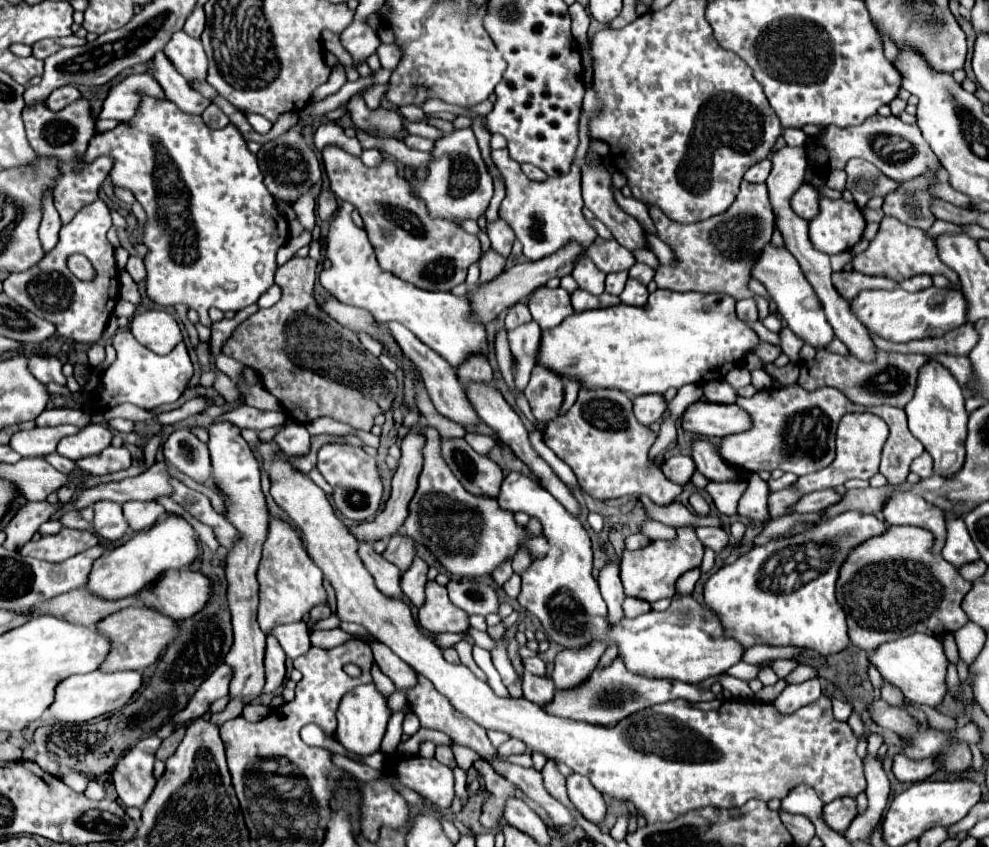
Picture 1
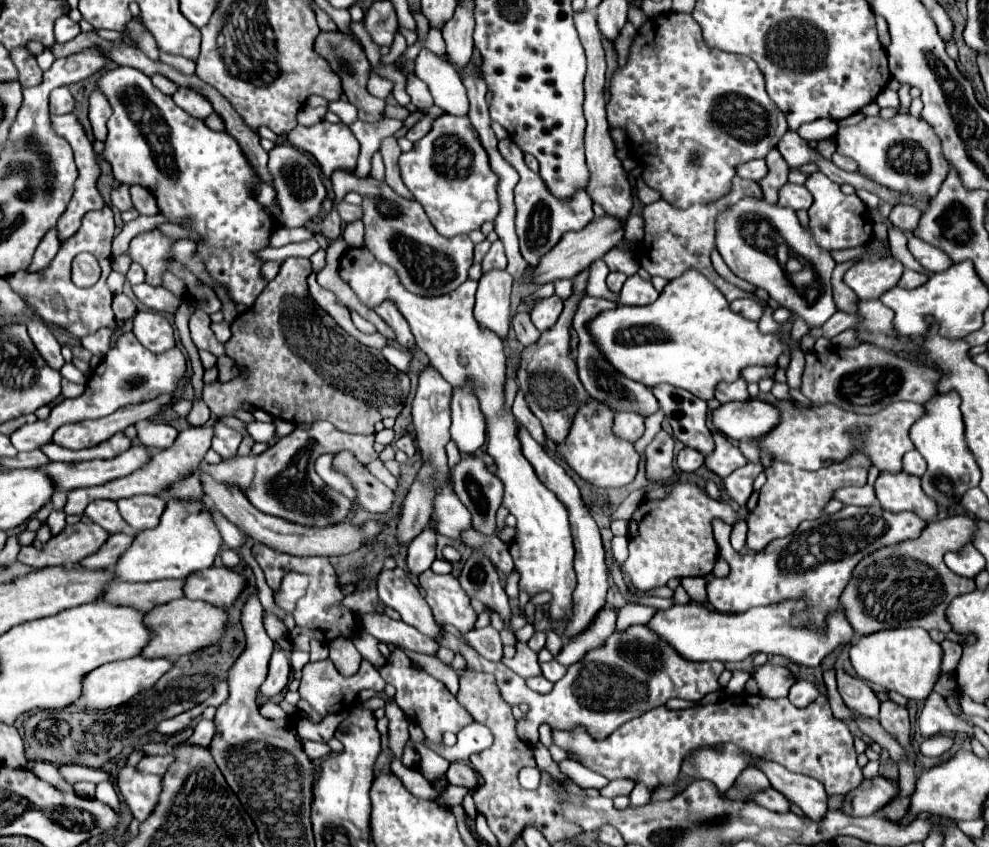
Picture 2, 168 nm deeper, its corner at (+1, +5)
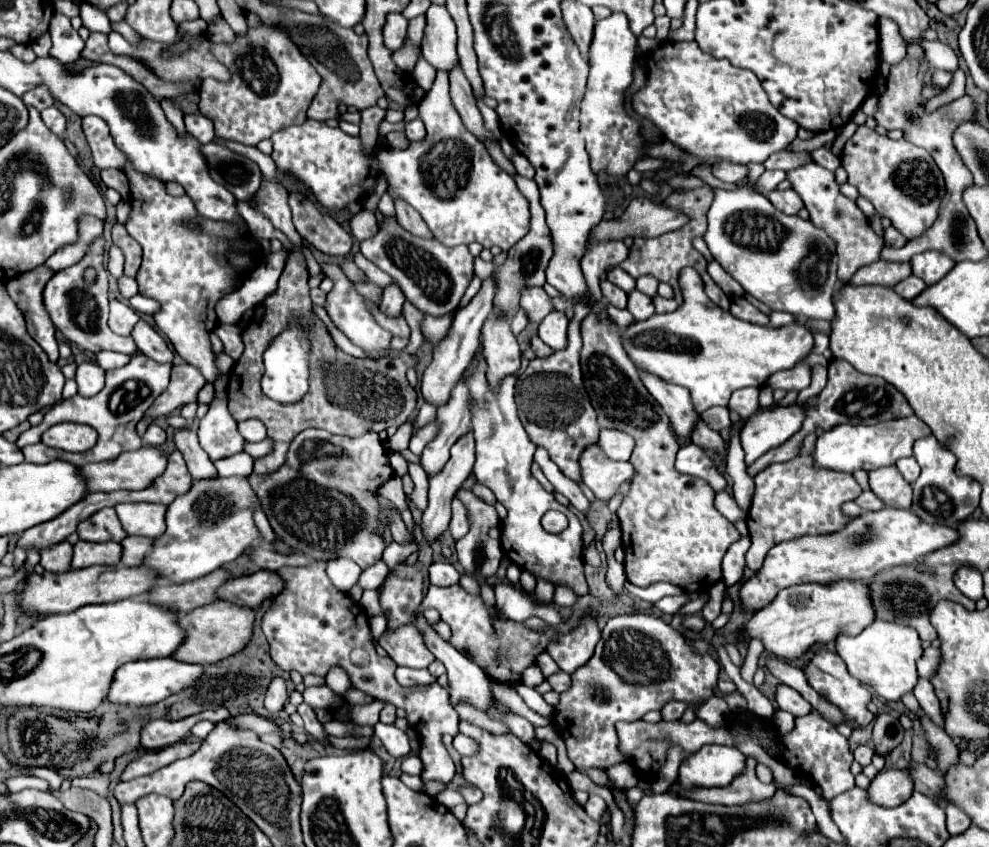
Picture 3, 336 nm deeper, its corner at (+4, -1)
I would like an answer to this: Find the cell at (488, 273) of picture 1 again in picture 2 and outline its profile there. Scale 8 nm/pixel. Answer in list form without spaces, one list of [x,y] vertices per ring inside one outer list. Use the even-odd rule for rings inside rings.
[[[507,270],[483,272],[475,294],[475,318],[497,336],[509,330],[509,296],[513,276]]]

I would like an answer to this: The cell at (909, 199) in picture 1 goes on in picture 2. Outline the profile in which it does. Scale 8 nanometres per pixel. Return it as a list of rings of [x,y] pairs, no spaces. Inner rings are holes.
[[[893,206],[889,220],[901,230],[915,230],[919,226],[923,210],[917,206]]]

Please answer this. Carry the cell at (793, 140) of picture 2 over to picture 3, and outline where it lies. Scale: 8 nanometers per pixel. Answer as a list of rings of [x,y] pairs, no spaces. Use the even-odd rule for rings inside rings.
[[[780,150],[770,154],[764,160],[764,168],[766,170],[790,170],[790,168],[798,168],[798,164],[806,164],[810,162],[808,152],[788,152],[788,150]]]

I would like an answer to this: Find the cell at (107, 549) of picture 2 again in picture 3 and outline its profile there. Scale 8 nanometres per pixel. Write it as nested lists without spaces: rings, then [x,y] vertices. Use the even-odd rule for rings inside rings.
[[[128,536],[126,540],[122,540],[122,546],[124,546],[122,564],[124,564],[124,566],[140,566],[140,564],[144,562],[144,558],[152,552],[154,538]]]

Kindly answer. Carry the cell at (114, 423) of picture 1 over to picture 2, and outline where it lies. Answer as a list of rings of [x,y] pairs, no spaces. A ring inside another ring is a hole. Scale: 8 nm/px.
[[[141,420],[135,424],[137,428],[137,438],[141,440],[143,446],[151,446],[151,448],[169,448],[175,444],[177,440],[177,430],[169,424],[157,424],[151,420]]]

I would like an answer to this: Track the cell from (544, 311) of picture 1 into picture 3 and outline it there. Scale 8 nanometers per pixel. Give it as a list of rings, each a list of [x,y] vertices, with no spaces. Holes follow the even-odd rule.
[[[552,312],[538,326],[538,336],[554,350],[564,350],[568,344],[568,318],[564,312]]]

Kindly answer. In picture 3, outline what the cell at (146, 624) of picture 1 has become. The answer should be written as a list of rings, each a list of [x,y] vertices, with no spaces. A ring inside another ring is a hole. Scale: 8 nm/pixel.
[[[216,600],[206,608],[198,608],[182,616],[182,628],[186,628],[186,644],[174,654],[176,660],[186,660],[194,664],[216,664],[224,658],[238,654],[252,640],[252,628],[256,620],[256,610],[248,606],[238,606],[234,602]]]

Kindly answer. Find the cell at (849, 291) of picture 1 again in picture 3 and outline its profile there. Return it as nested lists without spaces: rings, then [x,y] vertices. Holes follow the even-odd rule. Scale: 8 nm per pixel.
[[[878,260],[868,266],[862,266],[854,278],[850,280],[852,284],[864,286],[864,284],[882,284],[882,286],[896,286],[900,280],[908,278],[912,274],[910,262],[888,262],[888,260]]]

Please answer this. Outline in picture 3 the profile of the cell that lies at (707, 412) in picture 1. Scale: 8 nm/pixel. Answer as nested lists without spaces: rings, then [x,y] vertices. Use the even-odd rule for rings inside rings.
[[[794,402],[792,406],[776,406],[774,410],[762,410],[754,420],[746,420],[740,440],[746,452],[746,466],[752,466],[770,448],[780,446],[792,434],[802,428],[806,418],[806,406]]]

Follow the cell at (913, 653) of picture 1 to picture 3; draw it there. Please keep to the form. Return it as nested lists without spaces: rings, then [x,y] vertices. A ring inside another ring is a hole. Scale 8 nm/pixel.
[[[874,620],[858,636],[838,634],[836,652],[846,662],[848,672],[884,700],[900,700],[900,696],[912,692],[918,682],[916,662],[922,656],[922,644],[918,640],[918,632],[910,626]]]

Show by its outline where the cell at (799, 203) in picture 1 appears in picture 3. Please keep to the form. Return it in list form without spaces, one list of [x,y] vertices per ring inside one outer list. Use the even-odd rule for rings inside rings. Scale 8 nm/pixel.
[[[772,190],[768,194],[768,200],[772,202],[772,206],[784,214],[798,214],[800,208],[804,208],[800,196],[794,190]]]

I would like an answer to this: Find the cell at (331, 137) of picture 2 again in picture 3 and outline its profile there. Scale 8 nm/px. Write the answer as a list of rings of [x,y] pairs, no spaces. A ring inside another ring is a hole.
[[[438,72],[436,80],[426,94],[426,98],[420,102],[420,118],[426,126],[426,138],[420,142],[410,142],[408,148],[386,148],[386,146],[374,146],[372,152],[364,152],[360,136],[350,136],[342,132],[340,128],[330,128],[324,122],[306,120],[300,126],[288,126],[276,134],[272,134],[272,154],[270,158],[276,162],[276,168],[284,174],[294,176],[300,180],[310,194],[316,198],[316,202],[326,212],[338,212],[346,210],[350,202],[360,200],[362,196],[368,196],[376,190],[376,180],[380,176],[386,178],[386,192],[392,198],[400,198],[408,202],[414,210],[420,212],[424,222],[428,224],[430,232],[438,242],[444,246],[460,246],[460,244],[472,244],[478,242],[484,248],[500,246],[502,250],[510,250],[520,238],[524,238],[530,230],[530,208],[528,200],[520,194],[516,182],[512,176],[508,176],[504,170],[498,168],[498,164],[490,158],[486,146],[476,140],[462,124],[452,98],[450,98],[450,84],[448,74]]]

